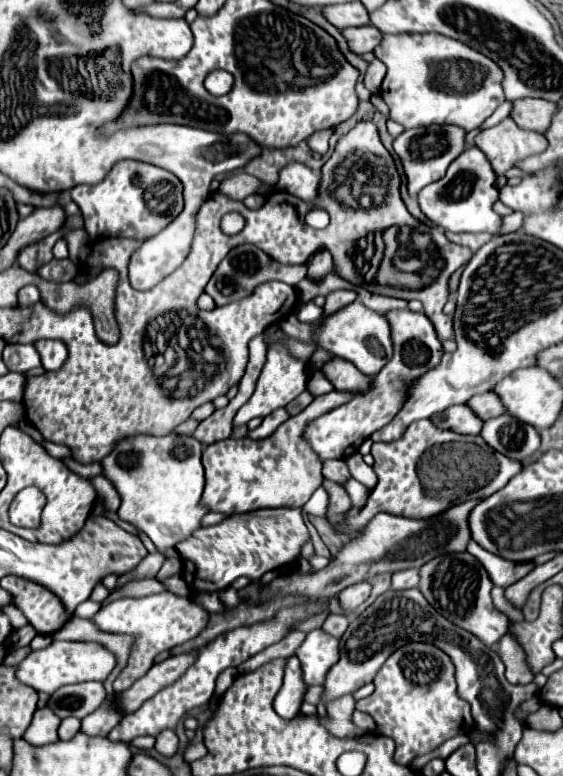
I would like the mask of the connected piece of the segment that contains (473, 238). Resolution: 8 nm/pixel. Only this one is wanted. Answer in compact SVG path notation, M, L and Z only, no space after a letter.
M445 233L449 241L457 243L457 245L463 245L463 247L469 247L471 251L477 251L483 243L485 243L485 235L481 233Z

